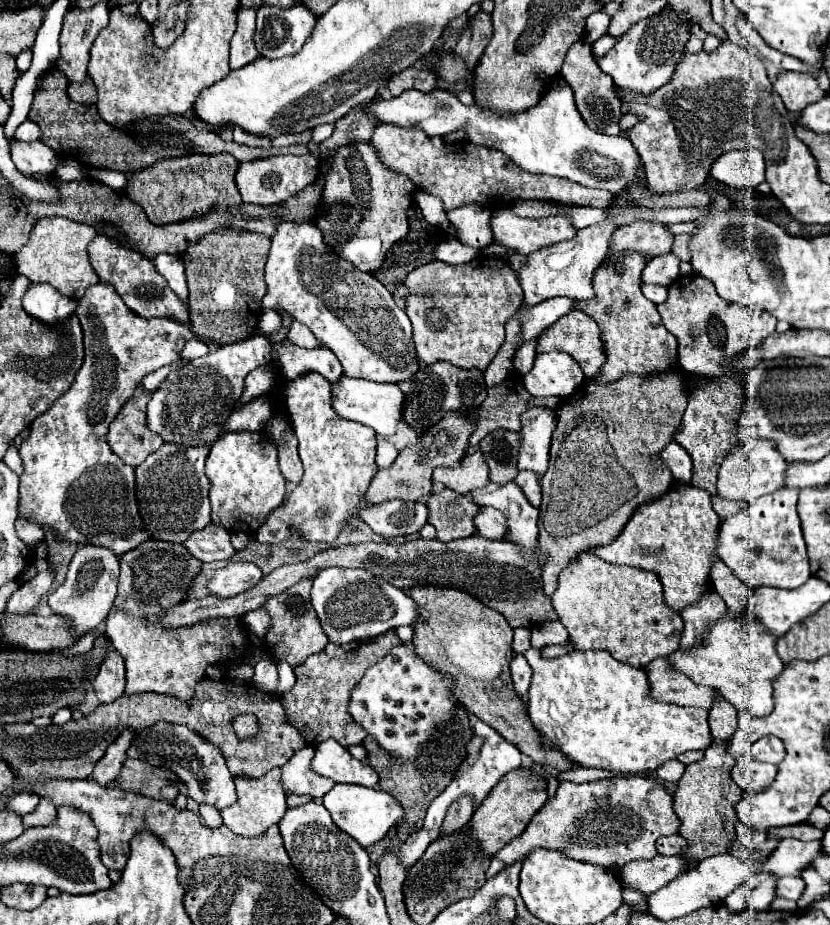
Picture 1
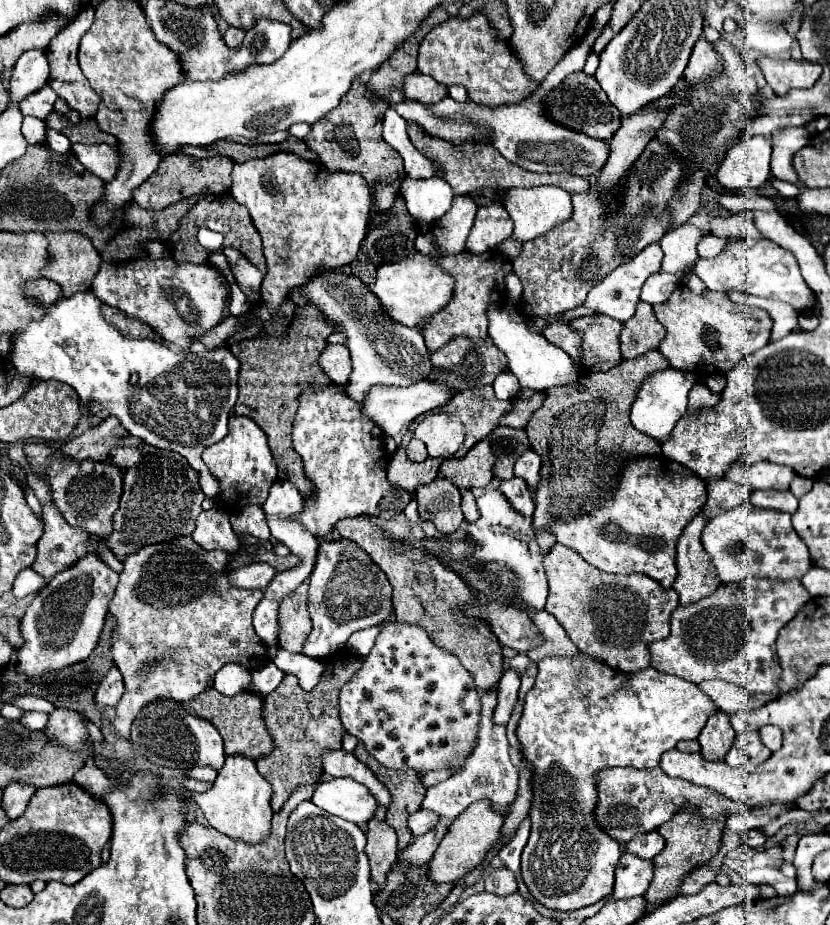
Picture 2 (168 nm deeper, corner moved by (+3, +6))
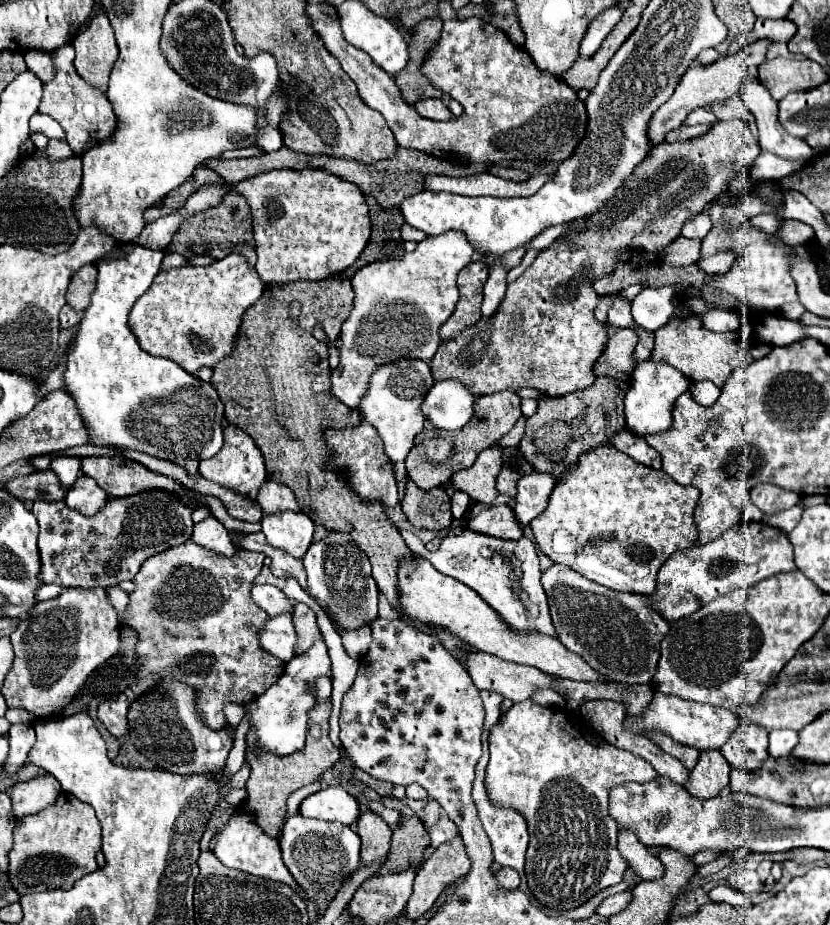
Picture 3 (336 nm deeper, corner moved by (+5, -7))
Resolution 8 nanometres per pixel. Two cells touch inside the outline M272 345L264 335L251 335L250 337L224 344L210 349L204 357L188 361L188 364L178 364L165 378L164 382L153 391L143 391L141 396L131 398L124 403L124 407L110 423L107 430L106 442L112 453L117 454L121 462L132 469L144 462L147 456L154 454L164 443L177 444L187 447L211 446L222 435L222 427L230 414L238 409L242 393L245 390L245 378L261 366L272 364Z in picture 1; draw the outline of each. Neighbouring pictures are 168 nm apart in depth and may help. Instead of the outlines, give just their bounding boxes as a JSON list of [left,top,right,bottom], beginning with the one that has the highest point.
[[146,335,272,447],[106,391,164,469]]

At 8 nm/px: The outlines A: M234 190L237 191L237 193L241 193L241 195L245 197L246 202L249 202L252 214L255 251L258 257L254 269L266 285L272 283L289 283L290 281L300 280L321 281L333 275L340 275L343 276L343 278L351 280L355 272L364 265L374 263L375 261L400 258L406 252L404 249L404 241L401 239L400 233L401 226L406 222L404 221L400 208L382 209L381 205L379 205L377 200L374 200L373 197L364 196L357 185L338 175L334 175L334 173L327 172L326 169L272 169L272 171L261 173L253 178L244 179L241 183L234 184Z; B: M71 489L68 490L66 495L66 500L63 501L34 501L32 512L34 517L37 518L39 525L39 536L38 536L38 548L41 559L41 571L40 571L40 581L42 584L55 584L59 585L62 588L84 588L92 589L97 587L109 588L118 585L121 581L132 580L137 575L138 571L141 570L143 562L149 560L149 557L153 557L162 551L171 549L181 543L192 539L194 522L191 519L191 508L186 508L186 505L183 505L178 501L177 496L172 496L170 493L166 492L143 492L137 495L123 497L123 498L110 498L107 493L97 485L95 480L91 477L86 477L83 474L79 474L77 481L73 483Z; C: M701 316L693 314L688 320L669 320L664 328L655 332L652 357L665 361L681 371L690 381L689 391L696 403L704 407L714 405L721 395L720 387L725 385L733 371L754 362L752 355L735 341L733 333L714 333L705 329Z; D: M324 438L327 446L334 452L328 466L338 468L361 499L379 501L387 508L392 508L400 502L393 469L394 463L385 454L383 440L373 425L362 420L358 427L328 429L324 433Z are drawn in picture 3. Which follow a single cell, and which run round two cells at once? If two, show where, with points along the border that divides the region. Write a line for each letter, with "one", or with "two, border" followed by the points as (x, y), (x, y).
A: two, border (366, 196), (365, 202), (370, 221), (368, 241), (356, 259), (338, 274)
B: two, border (110, 498), (98, 511), (89, 515), (71, 508), (65, 502), (66, 500)
C: two, border (690, 384), (707, 379), (711, 380), (719, 388)
D: one

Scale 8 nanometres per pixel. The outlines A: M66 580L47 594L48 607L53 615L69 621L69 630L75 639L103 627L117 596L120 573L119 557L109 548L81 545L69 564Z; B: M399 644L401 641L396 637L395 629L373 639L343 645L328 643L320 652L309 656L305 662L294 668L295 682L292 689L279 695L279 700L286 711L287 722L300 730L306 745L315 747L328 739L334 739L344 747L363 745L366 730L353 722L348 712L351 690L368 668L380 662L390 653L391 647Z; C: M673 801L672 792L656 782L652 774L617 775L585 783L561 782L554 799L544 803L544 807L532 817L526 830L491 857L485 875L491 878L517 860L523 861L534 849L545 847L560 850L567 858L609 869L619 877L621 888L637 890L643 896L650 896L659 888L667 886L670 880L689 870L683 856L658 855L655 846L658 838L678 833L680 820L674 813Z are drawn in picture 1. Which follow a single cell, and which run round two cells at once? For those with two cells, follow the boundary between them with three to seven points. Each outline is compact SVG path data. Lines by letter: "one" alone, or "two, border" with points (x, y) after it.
A: one
B: one
C: two, border (657, 855), (649, 859), (629, 861), (620, 870), (619, 876)

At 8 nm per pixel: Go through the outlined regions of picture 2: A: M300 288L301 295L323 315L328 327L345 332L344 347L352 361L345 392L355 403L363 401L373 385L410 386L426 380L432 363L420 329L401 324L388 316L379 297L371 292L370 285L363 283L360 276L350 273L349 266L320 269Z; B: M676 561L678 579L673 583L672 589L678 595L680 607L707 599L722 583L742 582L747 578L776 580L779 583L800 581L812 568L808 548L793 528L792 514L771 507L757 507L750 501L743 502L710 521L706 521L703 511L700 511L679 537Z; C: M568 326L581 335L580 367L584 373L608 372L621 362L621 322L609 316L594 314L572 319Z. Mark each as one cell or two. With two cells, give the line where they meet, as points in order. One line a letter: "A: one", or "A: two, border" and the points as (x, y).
A: one
B: two, border (708, 521), (700, 534), (700, 542), (716, 569), (716, 575), (722, 582)
C: one

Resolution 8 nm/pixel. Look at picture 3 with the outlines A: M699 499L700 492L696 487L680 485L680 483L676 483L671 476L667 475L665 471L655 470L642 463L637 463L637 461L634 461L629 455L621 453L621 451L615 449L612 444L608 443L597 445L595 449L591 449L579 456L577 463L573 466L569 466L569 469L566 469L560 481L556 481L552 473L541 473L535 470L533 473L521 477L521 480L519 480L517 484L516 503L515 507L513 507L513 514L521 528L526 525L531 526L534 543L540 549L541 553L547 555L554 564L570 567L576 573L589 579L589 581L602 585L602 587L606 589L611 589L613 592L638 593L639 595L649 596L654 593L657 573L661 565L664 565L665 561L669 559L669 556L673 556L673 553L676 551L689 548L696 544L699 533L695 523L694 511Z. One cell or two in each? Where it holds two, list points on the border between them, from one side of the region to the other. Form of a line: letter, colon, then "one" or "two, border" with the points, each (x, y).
A: two, border (556, 481), (549, 494), (545, 508), (530, 524)

